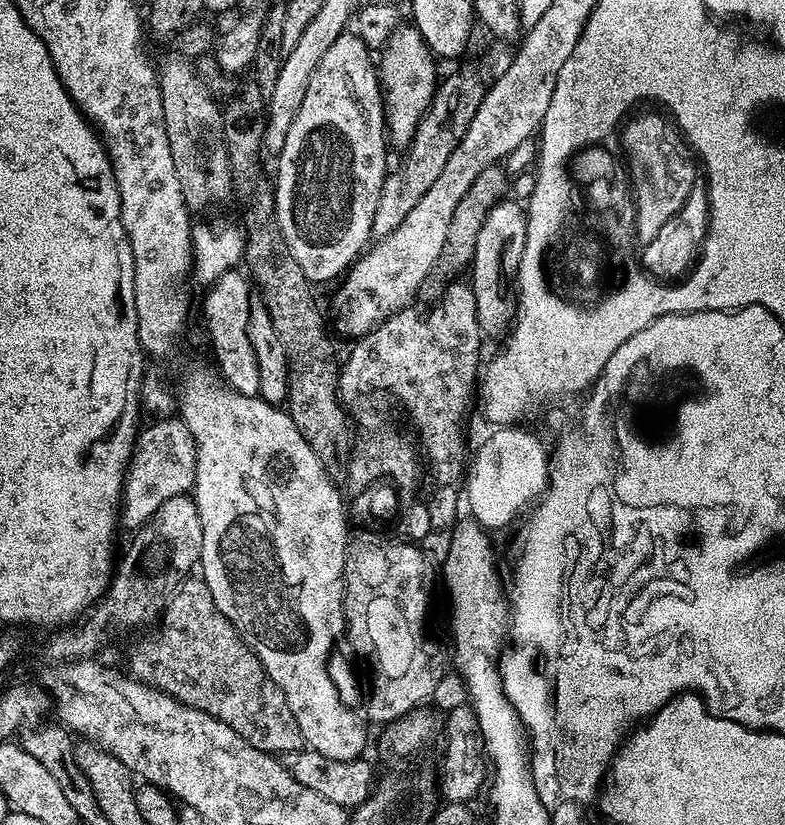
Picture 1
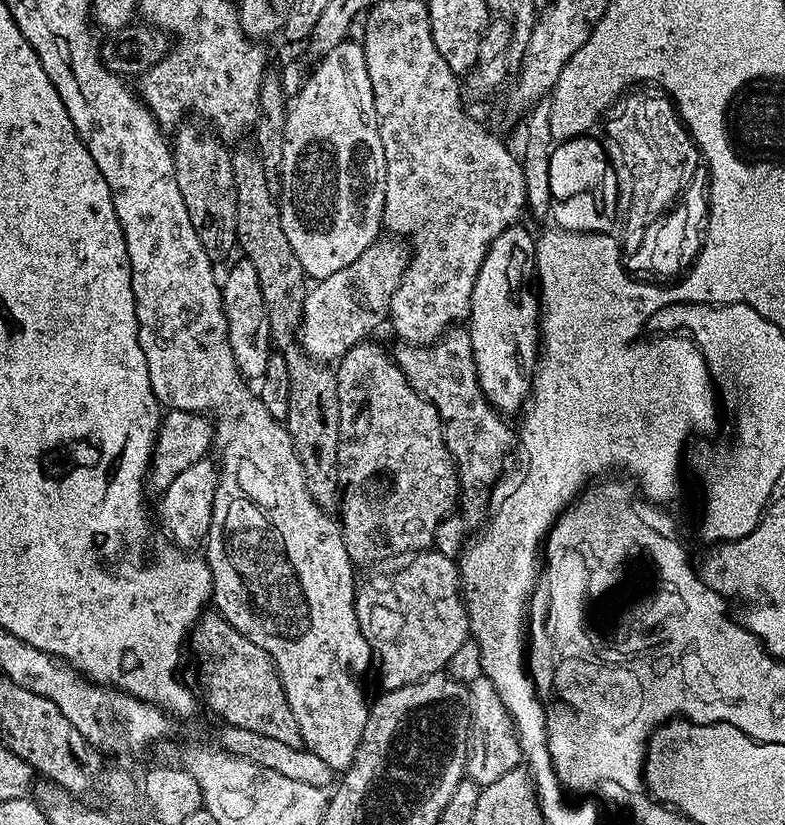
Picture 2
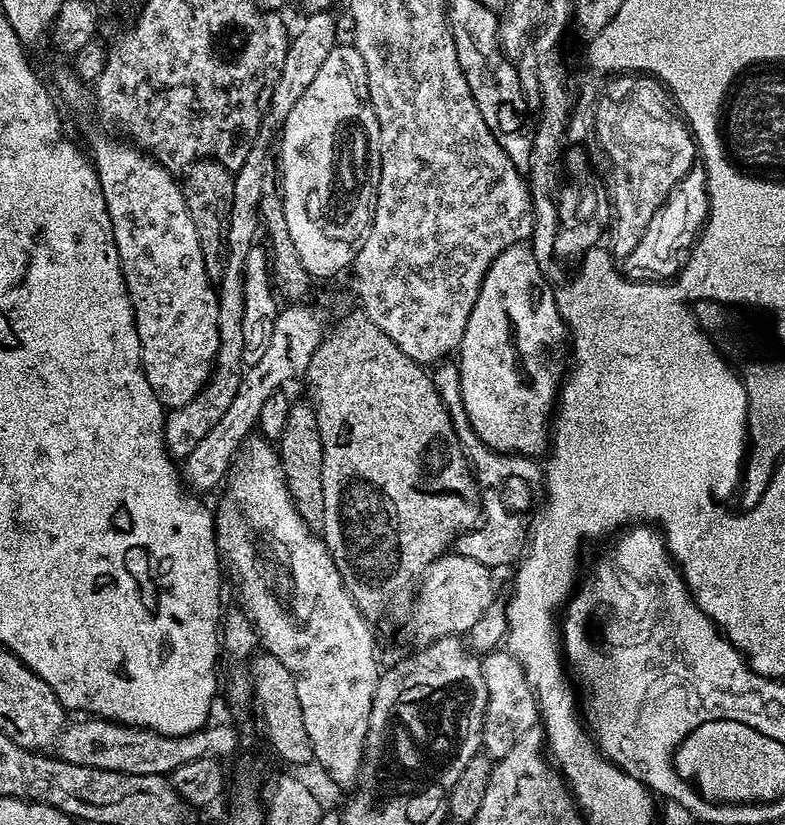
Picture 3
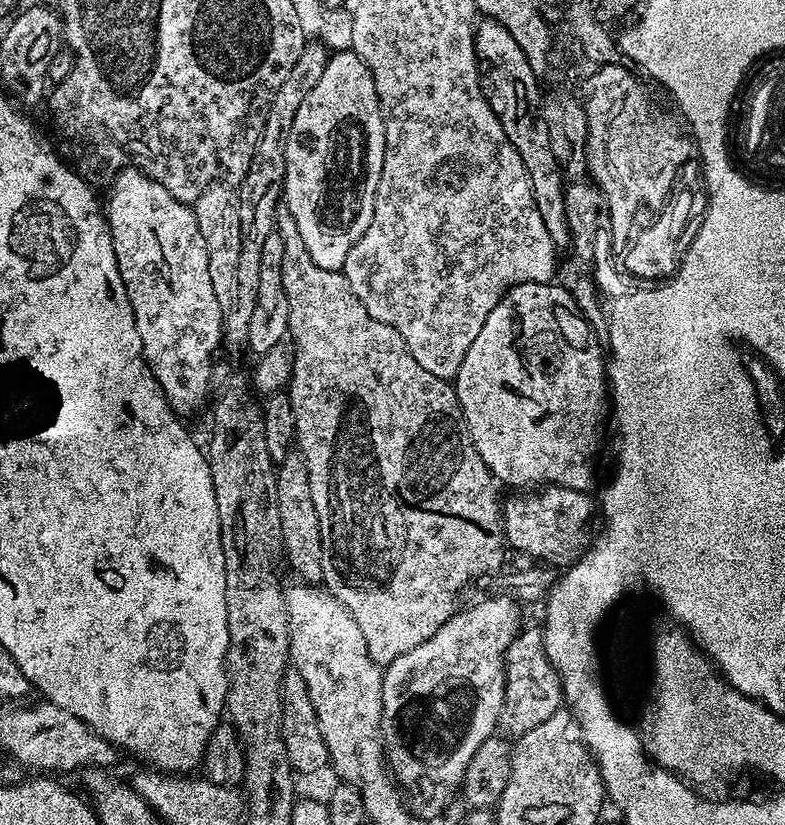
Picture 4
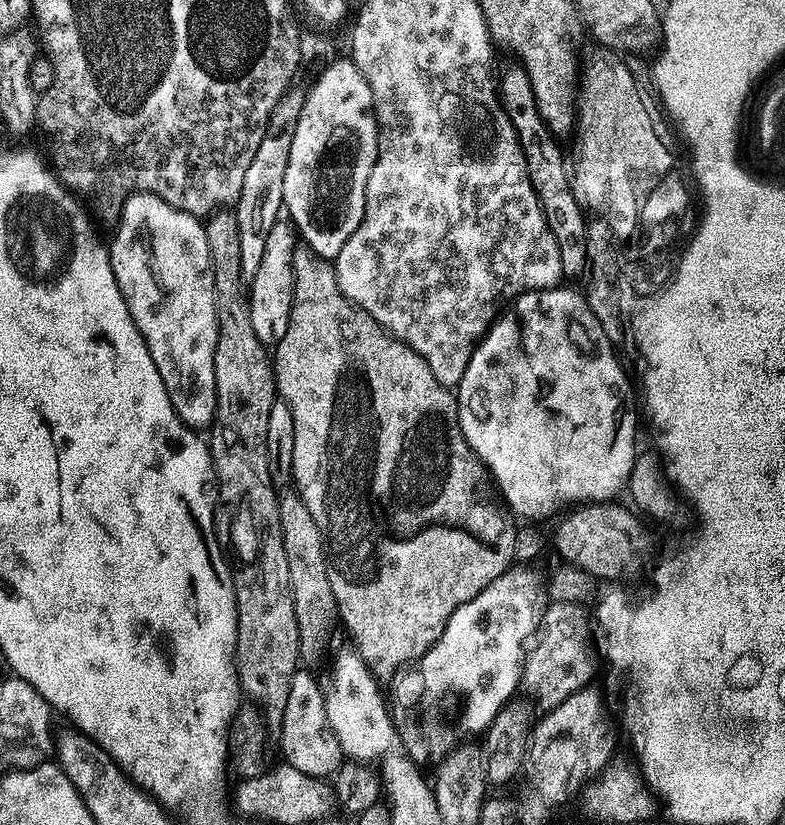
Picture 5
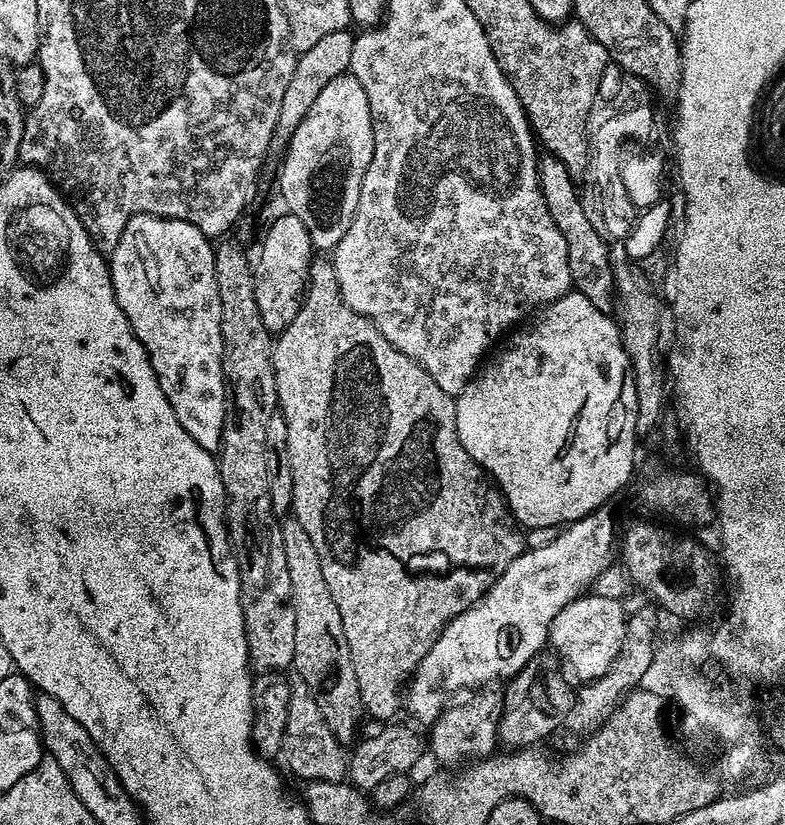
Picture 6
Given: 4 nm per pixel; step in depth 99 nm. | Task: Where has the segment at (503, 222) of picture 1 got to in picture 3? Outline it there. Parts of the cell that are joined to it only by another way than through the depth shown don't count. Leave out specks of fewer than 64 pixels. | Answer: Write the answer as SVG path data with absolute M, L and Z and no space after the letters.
M524 242L511 244L494 258L478 290L470 322L466 322L466 334L458 349L462 402L472 429L496 452L536 458L550 444L550 421L566 375L570 337L568 326L560 317L553 285L548 285L548 281L549 277L540 272L531 247Z

